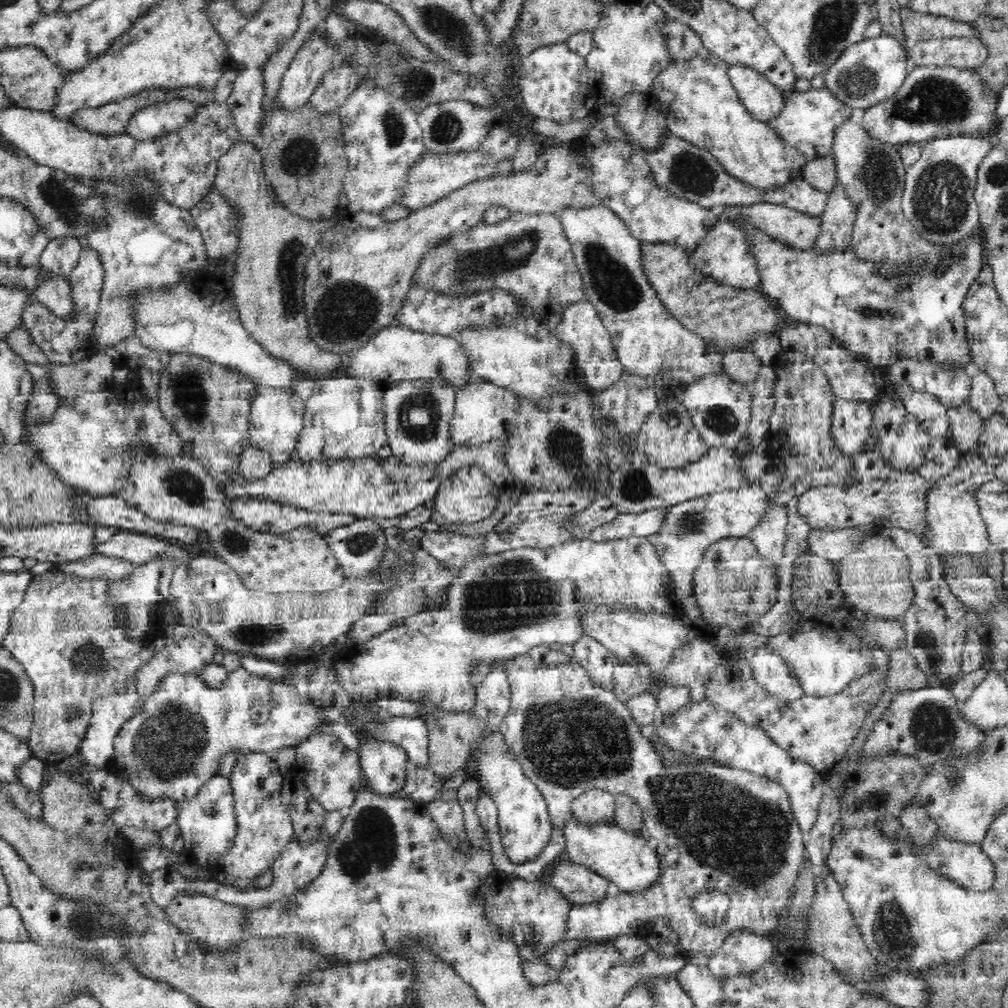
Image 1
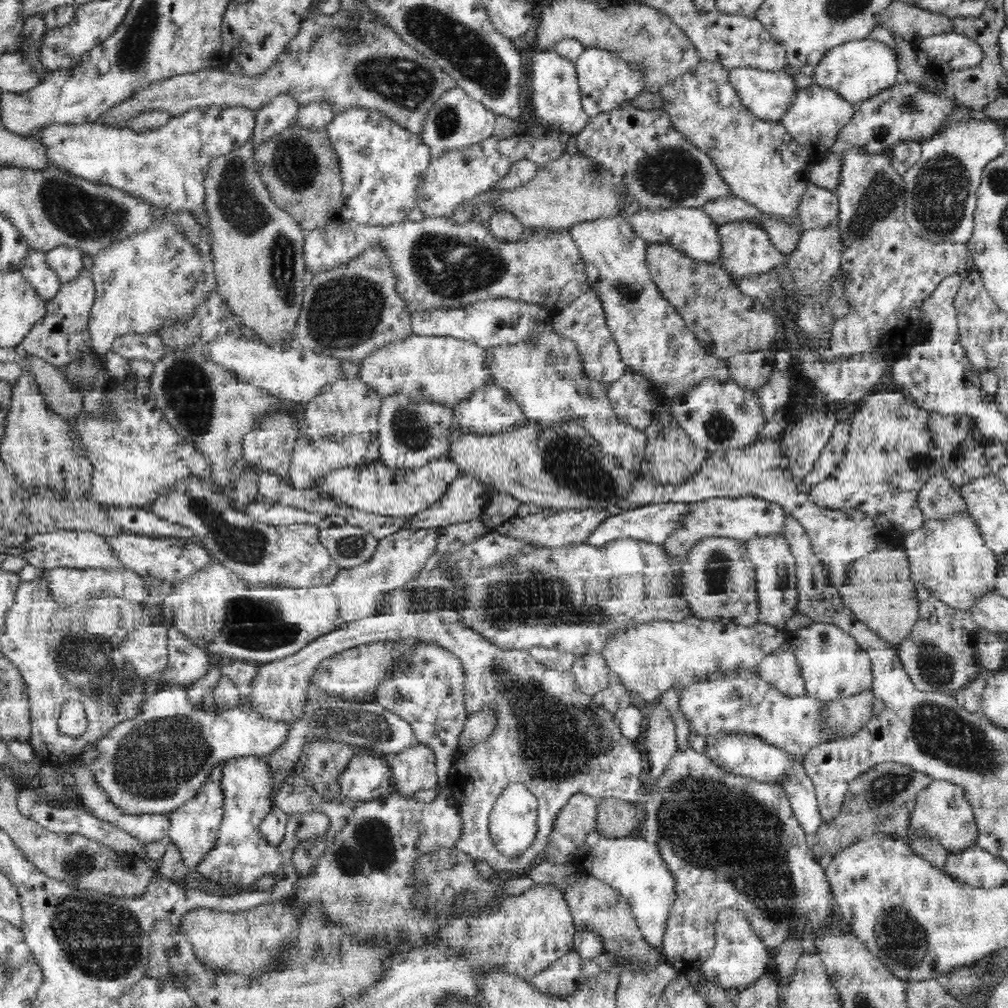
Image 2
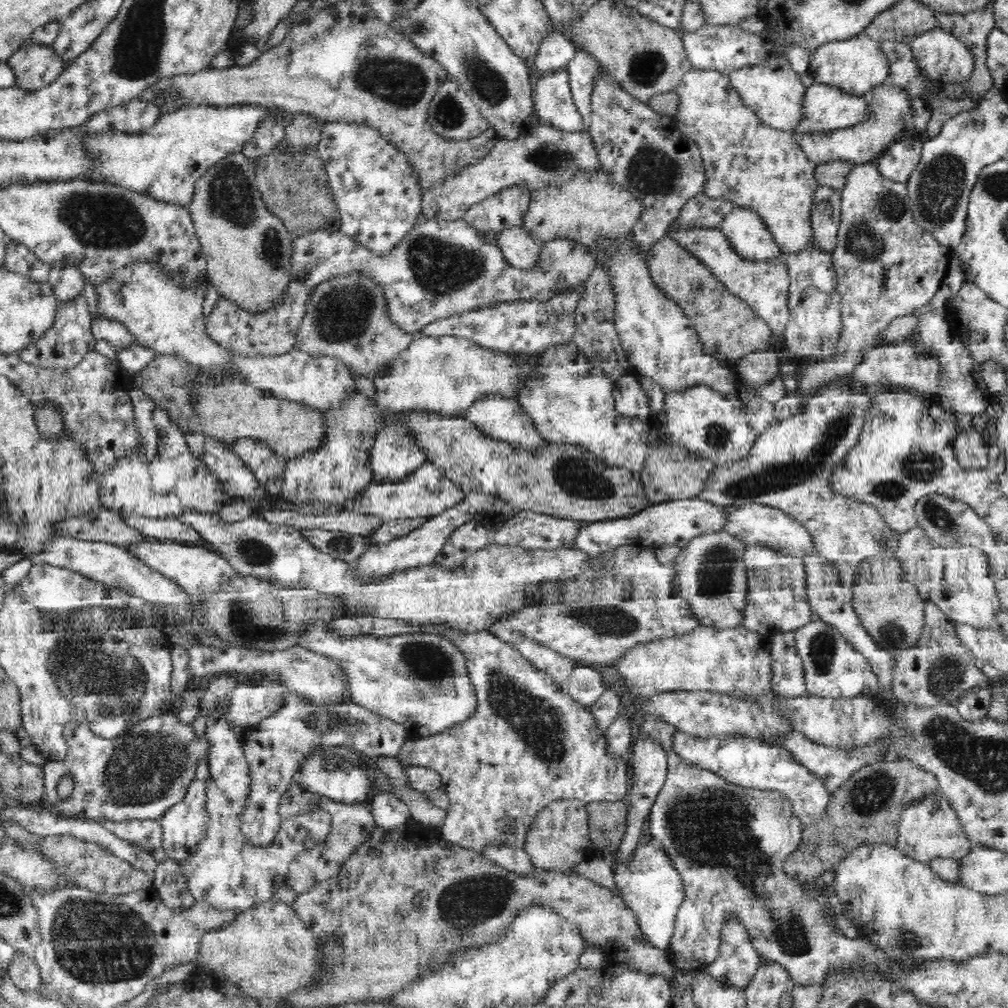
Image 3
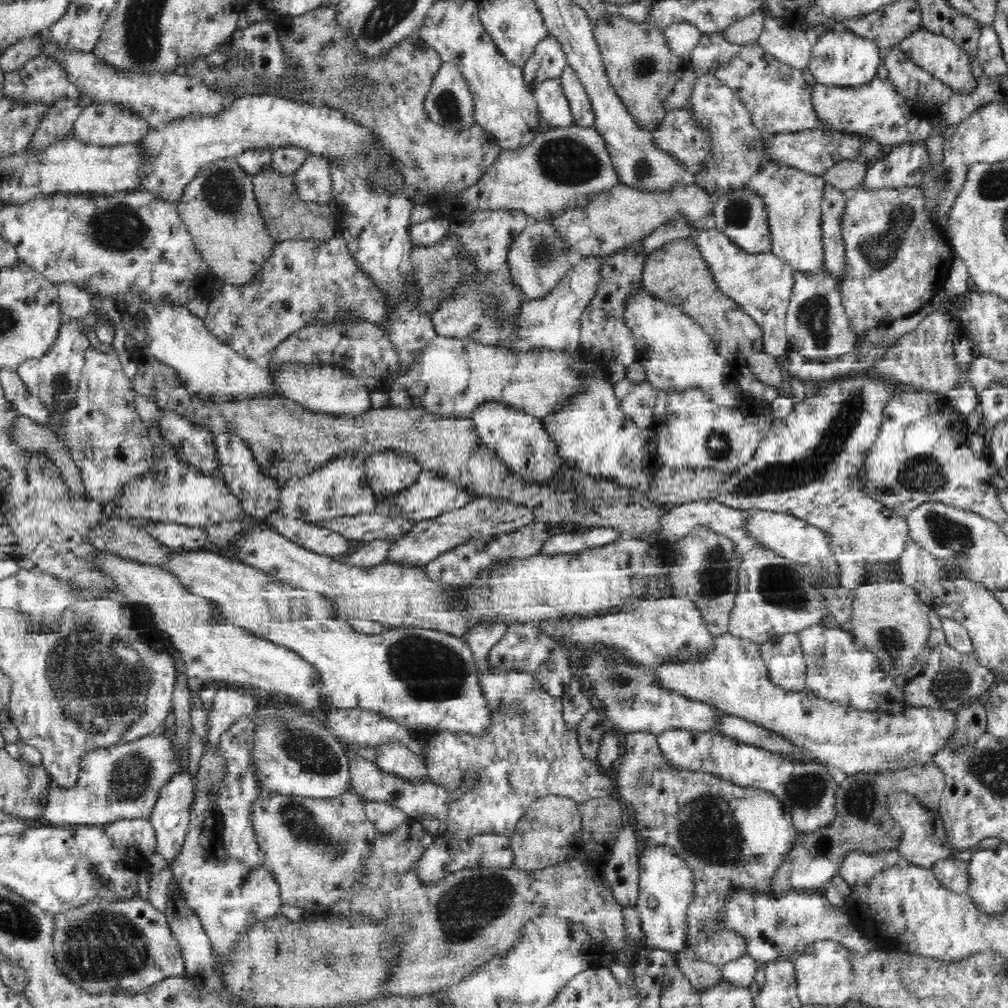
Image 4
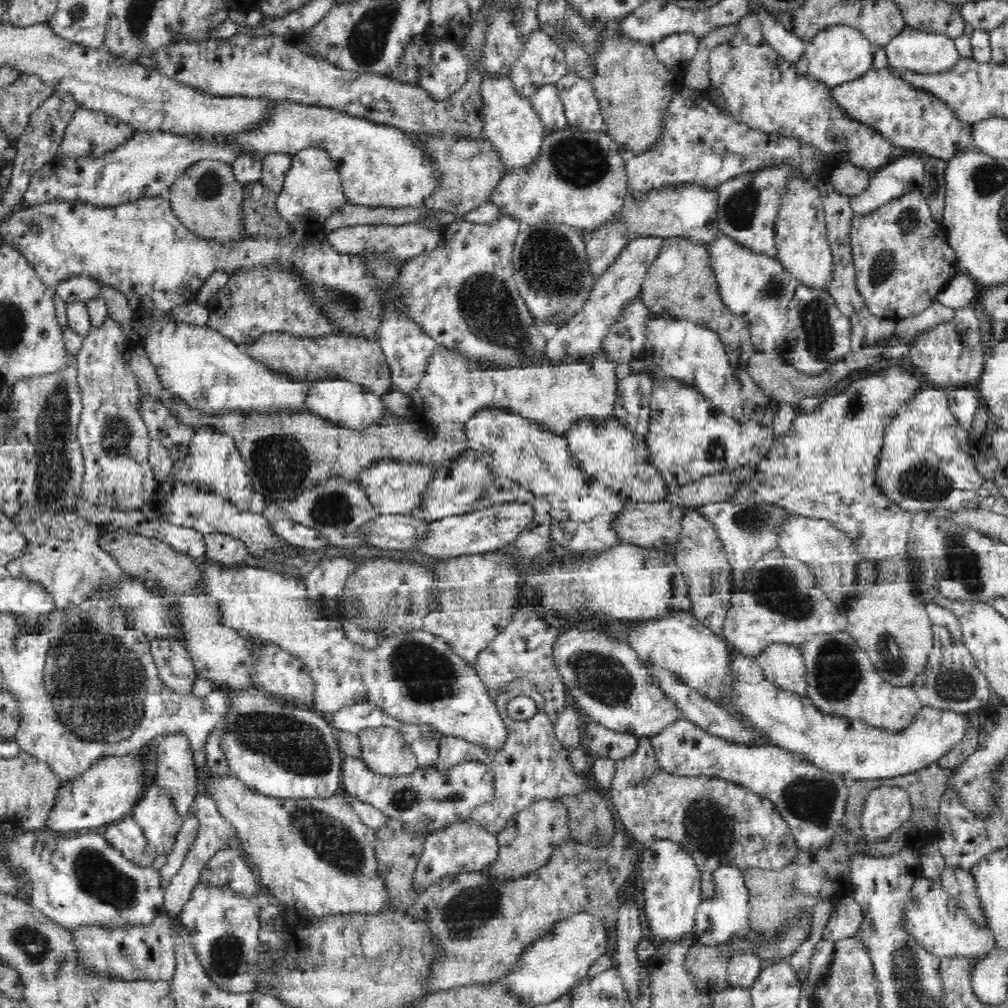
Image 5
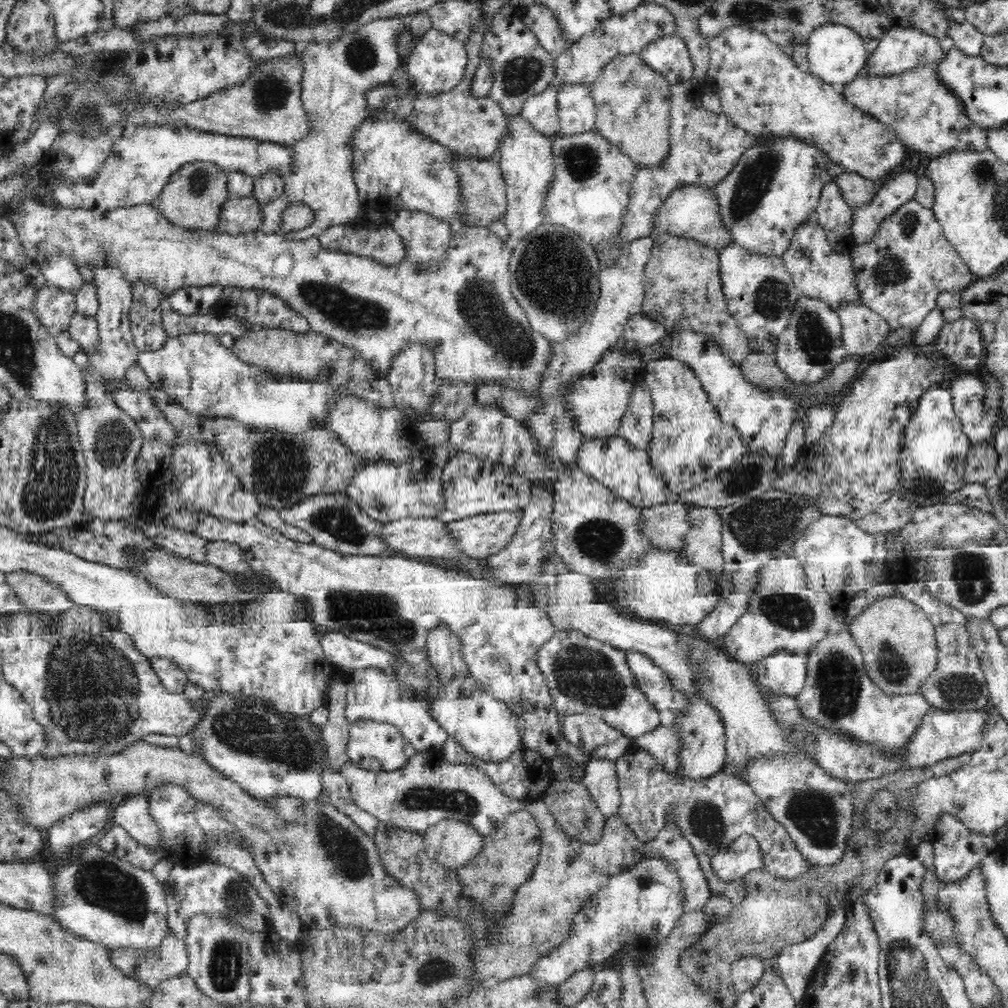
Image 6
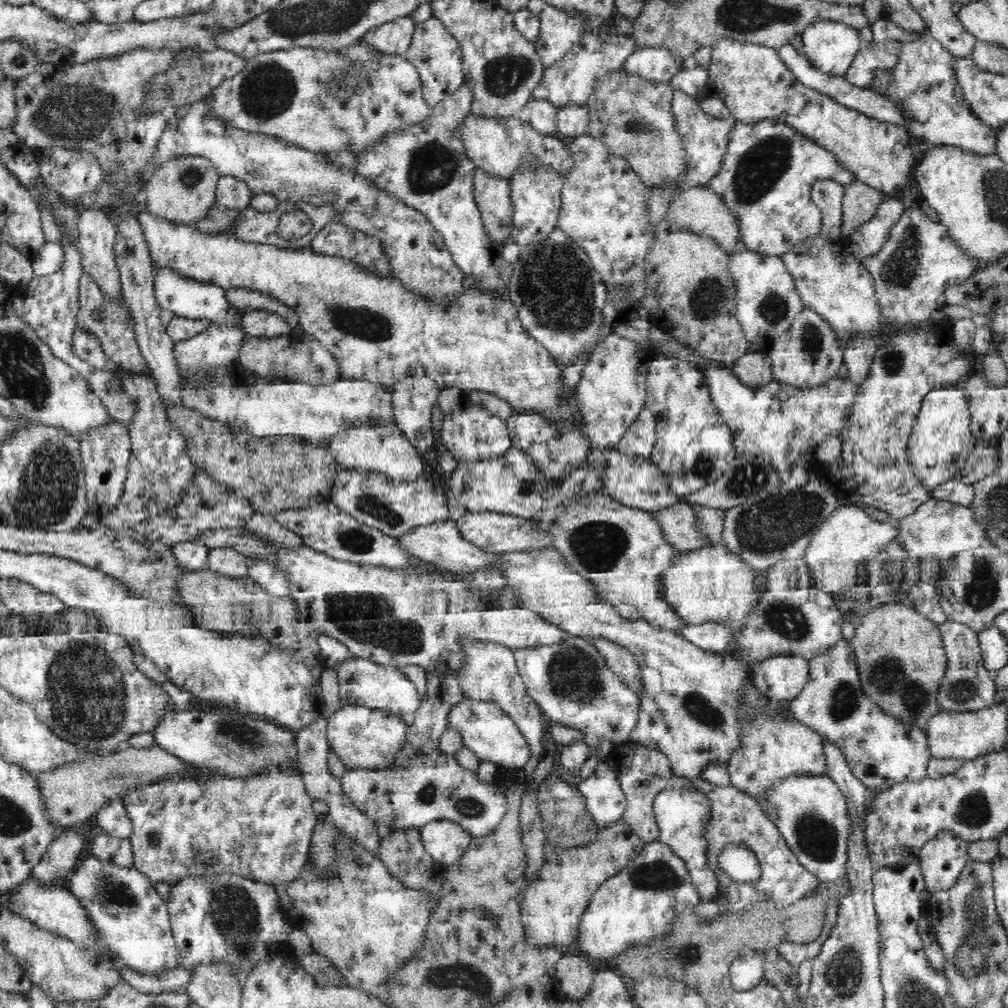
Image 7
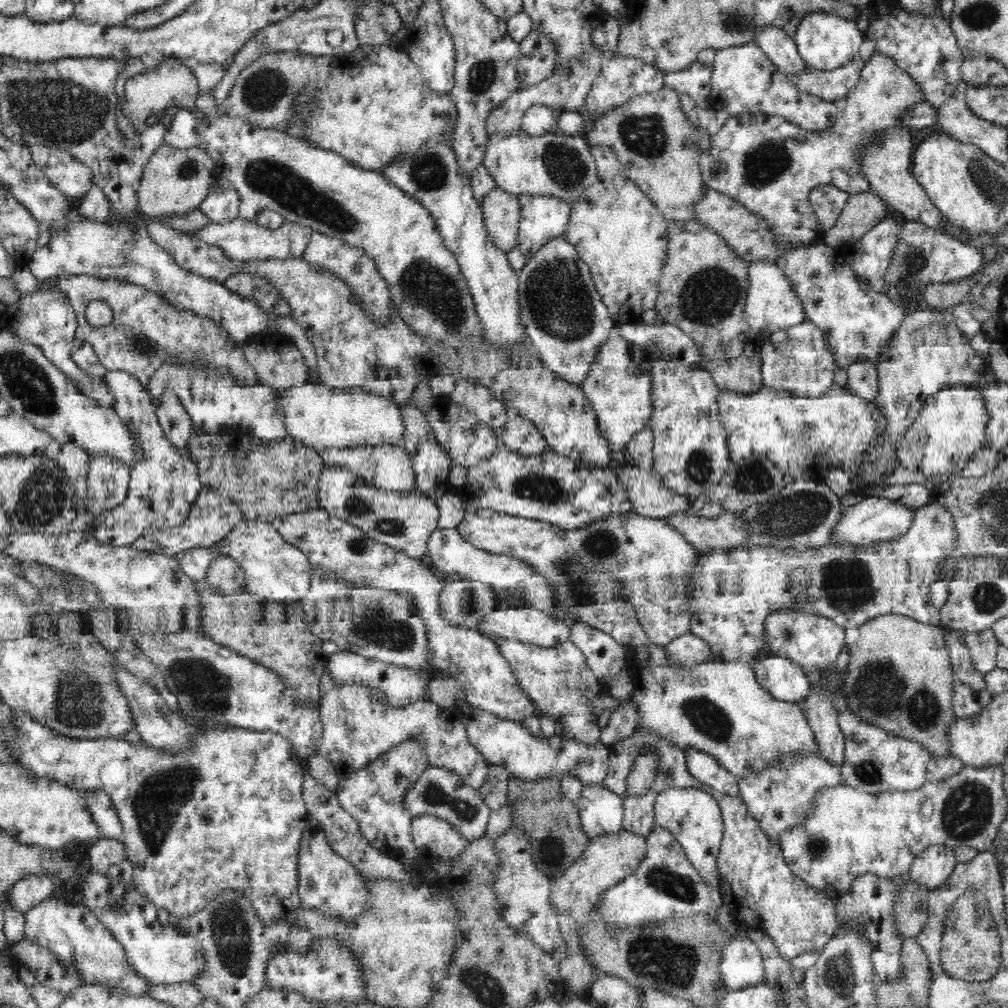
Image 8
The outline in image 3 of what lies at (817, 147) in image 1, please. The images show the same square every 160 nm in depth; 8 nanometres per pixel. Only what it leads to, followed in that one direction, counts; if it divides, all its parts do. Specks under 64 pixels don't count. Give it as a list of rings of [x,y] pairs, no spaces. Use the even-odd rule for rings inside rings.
[[[812,84],[806,87],[802,100],[802,120],[792,130],[796,135],[811,135],[832,132],[842,128],[849,128],[866,120],[868,108],[867,97],[846,94],[835,86],[826,84]]]

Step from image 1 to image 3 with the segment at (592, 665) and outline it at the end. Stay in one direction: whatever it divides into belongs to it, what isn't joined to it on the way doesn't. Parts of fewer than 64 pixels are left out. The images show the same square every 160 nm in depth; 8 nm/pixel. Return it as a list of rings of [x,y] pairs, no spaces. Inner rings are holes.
[[[575,666],[569,676],[569,688],[567,694],[576,698],[586,707],[595,704],[604,694],[604,678],[594,666]]]

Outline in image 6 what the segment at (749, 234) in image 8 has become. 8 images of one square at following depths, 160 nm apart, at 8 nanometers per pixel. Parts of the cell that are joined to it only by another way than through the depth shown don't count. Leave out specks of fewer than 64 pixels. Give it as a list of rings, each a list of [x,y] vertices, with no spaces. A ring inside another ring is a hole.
[[[692,183],[675,188],[657,208],[654,216],[654,238],[662,235],[672,235],[696,240],[698,243],[712,249],[724,248],[732,242],[730,233],[725,230],[722,218],[719,214],[719,202],[714,189]]]

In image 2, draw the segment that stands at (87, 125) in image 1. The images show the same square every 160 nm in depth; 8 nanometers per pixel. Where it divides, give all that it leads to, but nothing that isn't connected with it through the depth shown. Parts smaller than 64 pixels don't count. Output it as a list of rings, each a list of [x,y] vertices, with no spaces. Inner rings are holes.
[[[338,10],[331,15],[308,16],[298,32],[286,50],[282,50],[276,64],[258,79],[214,69],[174,76],[151,83],[142,92],[115,104],[97,122],[124,129],[136,116],[149,111],[164,111],[176,116],[213,105],[246,106],[258,111],[272,98],[290,93],[302,106],[310,102],[330,102],[336,112],[352,105],[377,109],[401,126],[420,133],[435,103],[446,92],[458,87],[452,75],[404,43],[390,26],[352,18]]]

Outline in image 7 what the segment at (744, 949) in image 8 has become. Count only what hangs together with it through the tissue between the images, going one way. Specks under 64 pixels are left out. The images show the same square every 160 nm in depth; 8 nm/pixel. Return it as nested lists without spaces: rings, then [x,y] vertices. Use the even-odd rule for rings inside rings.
[[[762,952],[743,953],[730,966],[730,976],[734,991],[749,991],[763,979]]]

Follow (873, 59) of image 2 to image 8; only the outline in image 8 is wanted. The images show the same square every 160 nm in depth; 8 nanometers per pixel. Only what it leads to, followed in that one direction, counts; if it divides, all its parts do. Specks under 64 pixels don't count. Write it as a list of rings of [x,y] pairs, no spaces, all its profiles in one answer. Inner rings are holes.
[[[816,12],[813,15],[805,15],[796,28],[794,41],[800,55],[804,57],[811,69],[833,71],[842,68],[854,57],[858,57],[858,48],[866,36],[860,32],[856,20],[840,18],[836,15]]]

